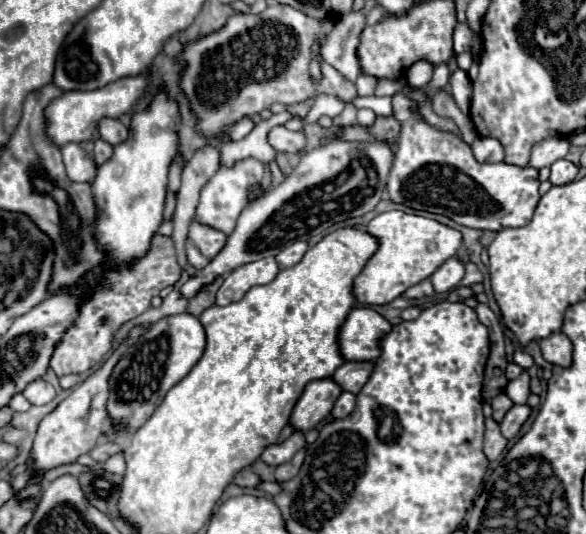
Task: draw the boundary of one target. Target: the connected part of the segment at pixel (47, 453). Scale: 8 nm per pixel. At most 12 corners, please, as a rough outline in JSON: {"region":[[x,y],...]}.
{"region":[[129,340],[37,430],[33,468],[71,464],[103,436],[107,378]]}

